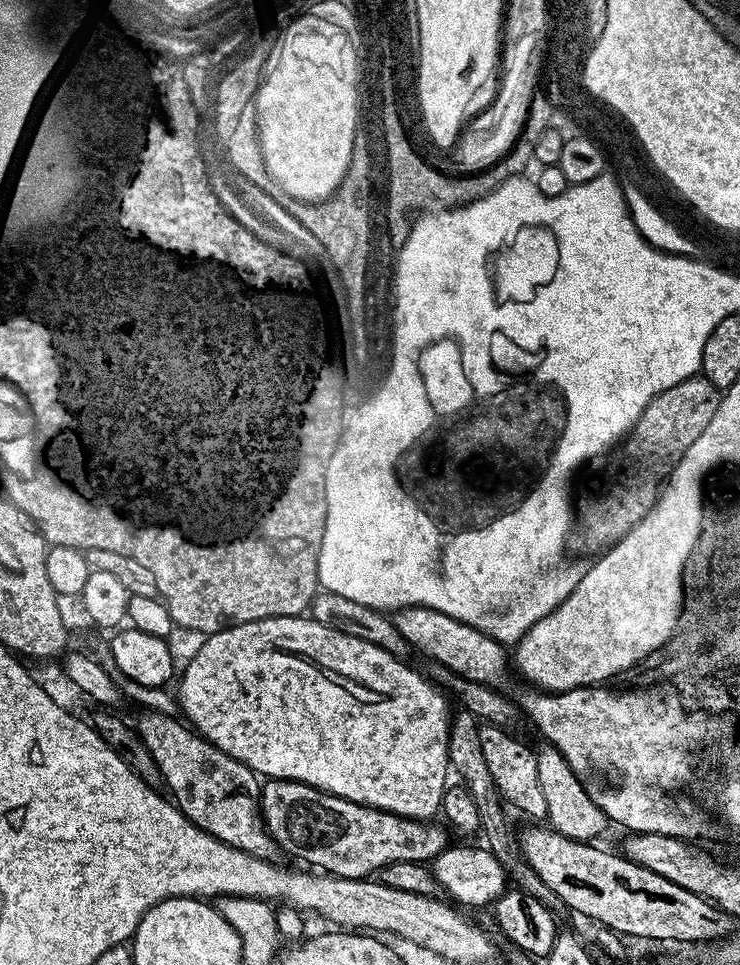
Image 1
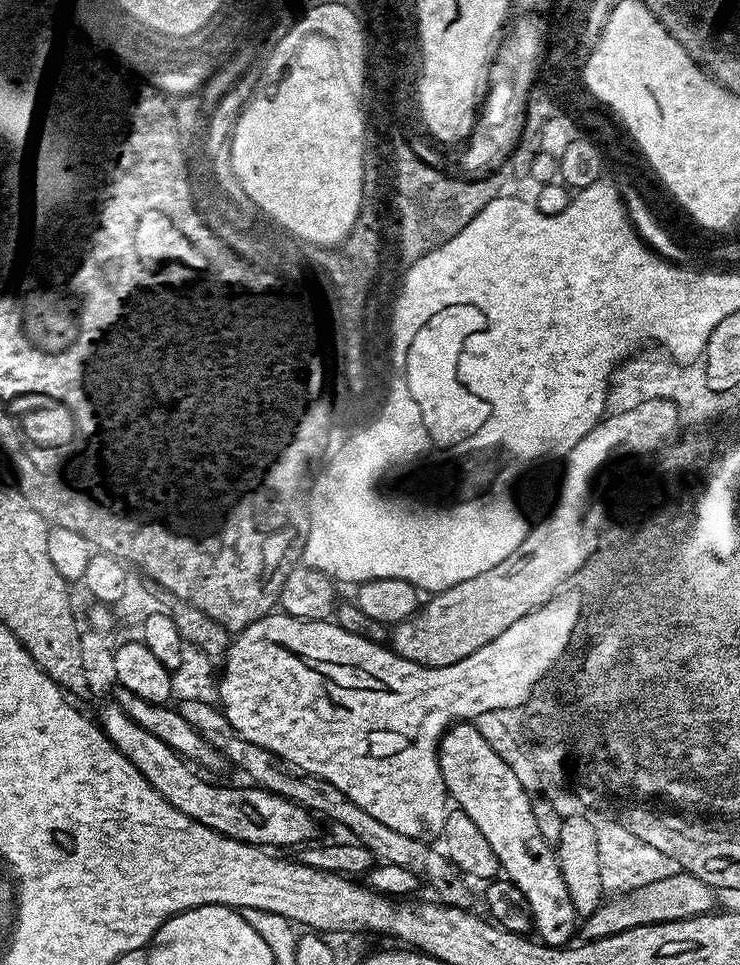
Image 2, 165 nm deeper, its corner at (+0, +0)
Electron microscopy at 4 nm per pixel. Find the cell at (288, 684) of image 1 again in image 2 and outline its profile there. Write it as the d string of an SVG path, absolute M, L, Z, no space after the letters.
M555 598L542 605L538 610L526 614L526 618L518 618L510 630L502 630L498 638L486 642L474 654L462 658L462 662L454 662L450 666L441 668L423 668L413 660L403 660L387 647L379 648L372 640L367 640L364 636L355 636L352 632L347 632L344 628L332 624L328 620L299 620L293 616L283 614L269 614L263 616L258 622L246 626L242 631L235 633L234 639L228 647L226 659L223 661L224 673L219 673L218 689L219 703L222 705L222 711L228 717L230 726L242 734L254 746L262 746L274 754L278 754L286 762L294 766L302 766L310 774L318 778L326 778L326 782L334 782L350 802L362 806L366 814L378 818L378 822L390 826L390 830L398 830L398 834L410 834L410 838L418 838L429 842L435 841L443 833L444 818L448 815L450 809L450 797L445 791L442 770L439 766L439 748L440 740L446 731L457 722L472 722L478 714L487 711L500 712L505 709L514 709L530 699L533 692L540 688L536 683L536 677L540 676L544 669L552 663L552 660L559 655L564 641L568 640L568 634L572 631L572 624L576 620L577 607L574 600L556 600Z

